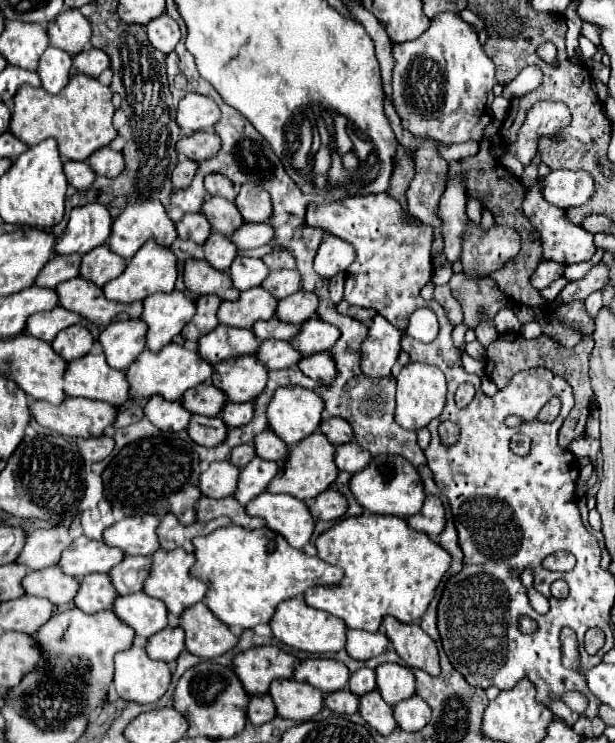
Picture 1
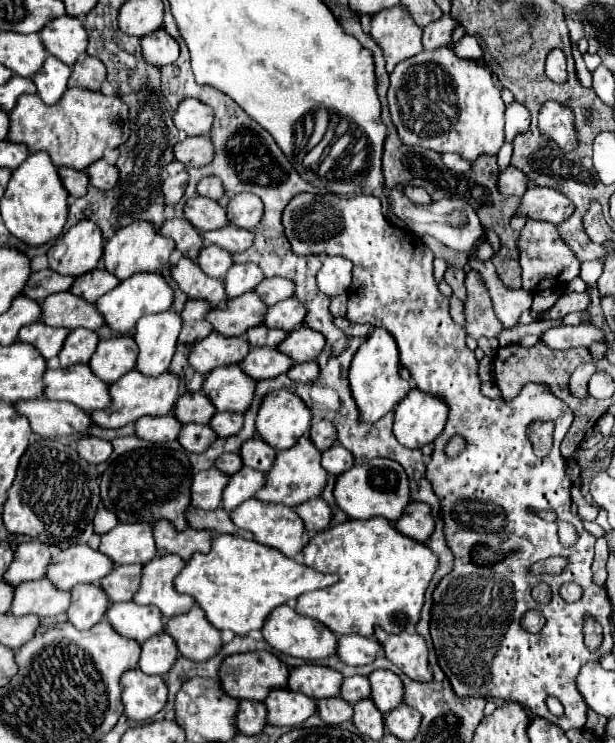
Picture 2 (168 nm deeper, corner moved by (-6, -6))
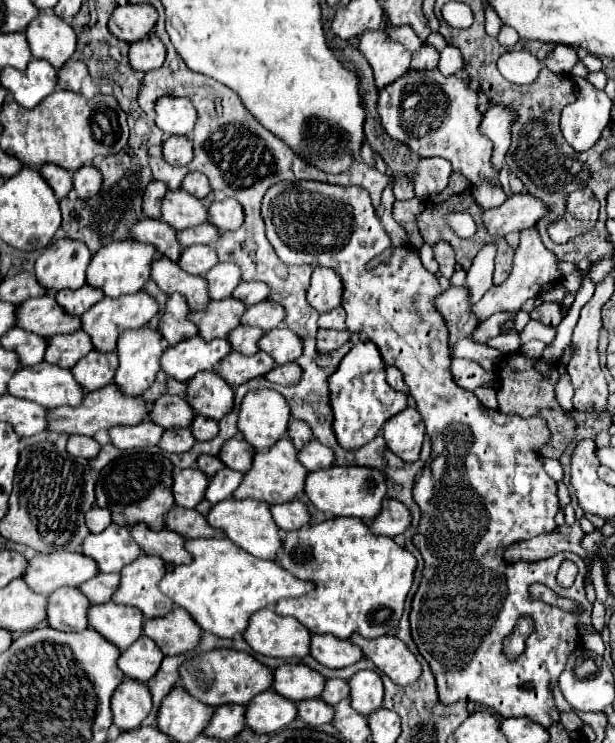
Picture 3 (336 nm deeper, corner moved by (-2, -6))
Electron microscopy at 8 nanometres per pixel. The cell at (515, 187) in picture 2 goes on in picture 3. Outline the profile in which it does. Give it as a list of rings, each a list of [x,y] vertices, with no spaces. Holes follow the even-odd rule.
[[[477,183],[477,185],[471,189],[471,195],[473,195],[475,203],[479,203],[479,207],[483,207],[483,209],[499,207],[499,205],[507,199],[503,189],[491,187],[491,185],[487,185],[487,183]]]

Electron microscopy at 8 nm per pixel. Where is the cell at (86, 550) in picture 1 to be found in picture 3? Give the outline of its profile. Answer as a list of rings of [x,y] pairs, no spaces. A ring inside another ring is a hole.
[[[55,551],[49,555],[35,553],[27,563],[23,581],[35,593],[47,597],[59,587],[79,587],[95,573],[99,573],[95,561],[87,559],[87,555],[83,553],[69,551]]]

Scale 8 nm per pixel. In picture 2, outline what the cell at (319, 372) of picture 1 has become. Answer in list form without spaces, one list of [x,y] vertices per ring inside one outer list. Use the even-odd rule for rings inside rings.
[[[315,361],[293,365],[287,375],[297,383],[315,383],[315,375],[319,375],[319,367],[315,367]]]

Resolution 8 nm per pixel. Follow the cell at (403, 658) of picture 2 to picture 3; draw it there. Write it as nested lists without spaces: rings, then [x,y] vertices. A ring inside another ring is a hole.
[[[355,633],[349,637],[349,641],[359,645],[363,655],[371,659],[375,667],[381,669],[393,683],[405,687],[411,685],[415,679],[419,679],[421,665],[401,639],[389,635],[377,639],[365,639],[359,633]]]

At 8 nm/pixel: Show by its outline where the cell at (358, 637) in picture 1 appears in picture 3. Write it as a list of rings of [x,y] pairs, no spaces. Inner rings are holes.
[[[313,635],[311,657],[329,669],[343,669],[347,665],[357,663],[363,653],[351,641],[335,639],[331,635]]]

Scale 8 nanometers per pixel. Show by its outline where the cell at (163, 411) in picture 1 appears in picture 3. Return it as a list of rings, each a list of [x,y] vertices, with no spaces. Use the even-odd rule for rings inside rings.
[[[149,419],[141,421],[139,425],[133,425],[133,427],[113,427],[109,431],[109,439],[117,449],[135,449],[135,447],[157,445],[161,435],[163,435],[163,427],[151,423]]]

